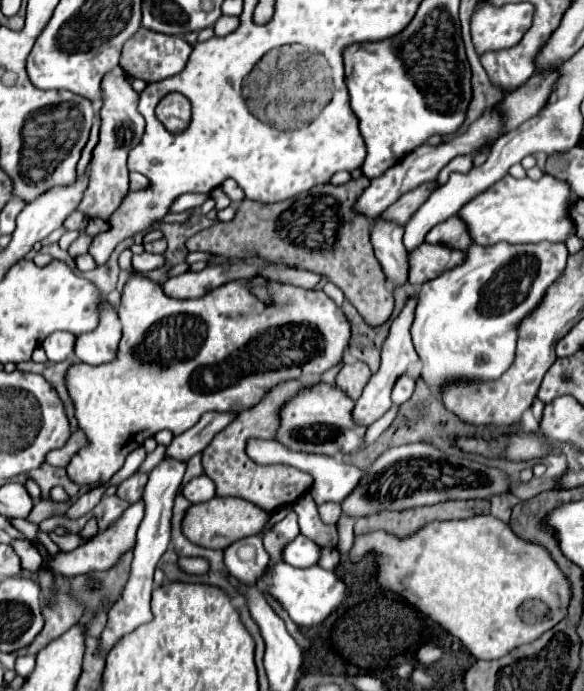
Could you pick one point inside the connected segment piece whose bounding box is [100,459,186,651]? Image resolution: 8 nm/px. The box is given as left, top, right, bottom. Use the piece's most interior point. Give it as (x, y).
(132, 609)

